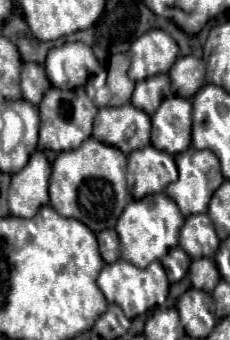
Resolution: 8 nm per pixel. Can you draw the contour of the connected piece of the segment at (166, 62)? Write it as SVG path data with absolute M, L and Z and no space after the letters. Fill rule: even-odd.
M148 30L130 46L132 66L128 76L138 82L162 72L168 72L178 58L178 44L164 30Z

